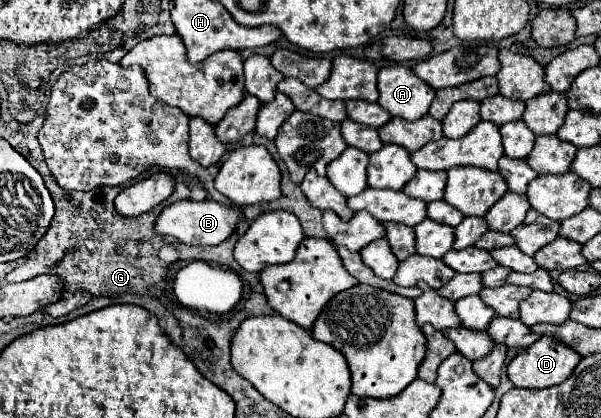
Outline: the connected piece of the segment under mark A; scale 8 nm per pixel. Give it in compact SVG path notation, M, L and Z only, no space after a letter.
M403 65L383 67L379 71L377 87L377 103L393 117L407 121L417 121L427 115L427 109L435 97L435 91Z

